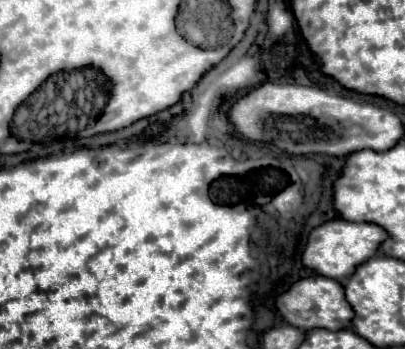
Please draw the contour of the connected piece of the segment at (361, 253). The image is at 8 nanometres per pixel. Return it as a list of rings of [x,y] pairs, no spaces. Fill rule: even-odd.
[[[333,219],[333,221],[327,221],[325,225],[317,227],[311,231],[309,235],[309,243],[307,243],[307,249],[301,257],[303,265],[309,267],[309,269],[315,269],[317,273],[325,275],[325,277],[331,277],[335,281],[347,281],[355,269],[365,263],[367,259],[371,259],[381,243],[387,239],[387,231],[379,225],[371,225],[371,223],[353,223],[353,221],[345,221],[345,219]]]

